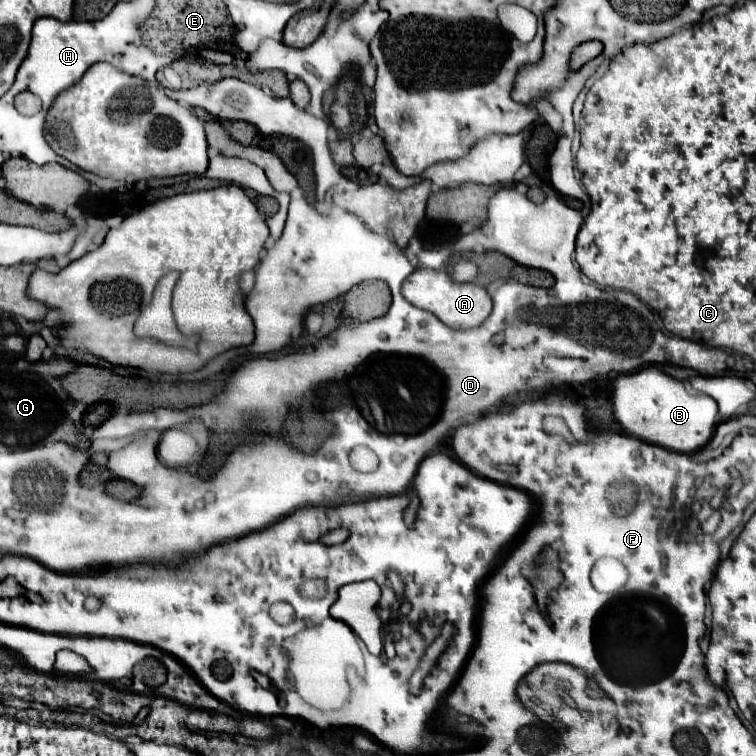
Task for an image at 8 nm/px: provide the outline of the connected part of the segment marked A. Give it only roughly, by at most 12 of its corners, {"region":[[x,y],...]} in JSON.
{"region":[[415,269],[403,295],[447,327],[477,327],[491,311],[485,287],[447,271]]}

